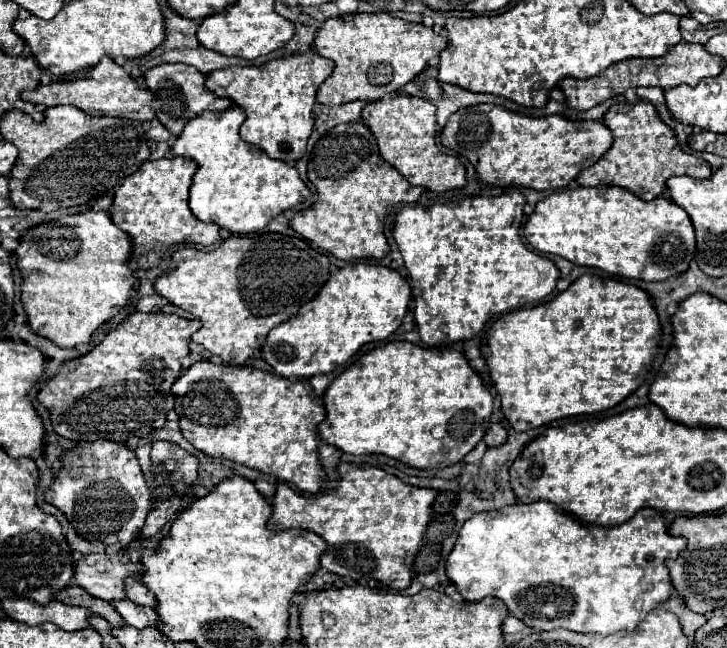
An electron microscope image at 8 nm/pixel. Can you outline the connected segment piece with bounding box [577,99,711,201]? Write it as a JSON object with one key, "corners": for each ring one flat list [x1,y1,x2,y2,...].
{"corners":[[647,99,611,105,603,117,603,123,613,131,613,145,597,163,577,175,579,185,617,185,635,193,643,201,651,201,665,191,667,179,675,175,687,175,693,179,711,177,711,165,705,159,689,155,679,147,675,133,661,121,655,107]]}

